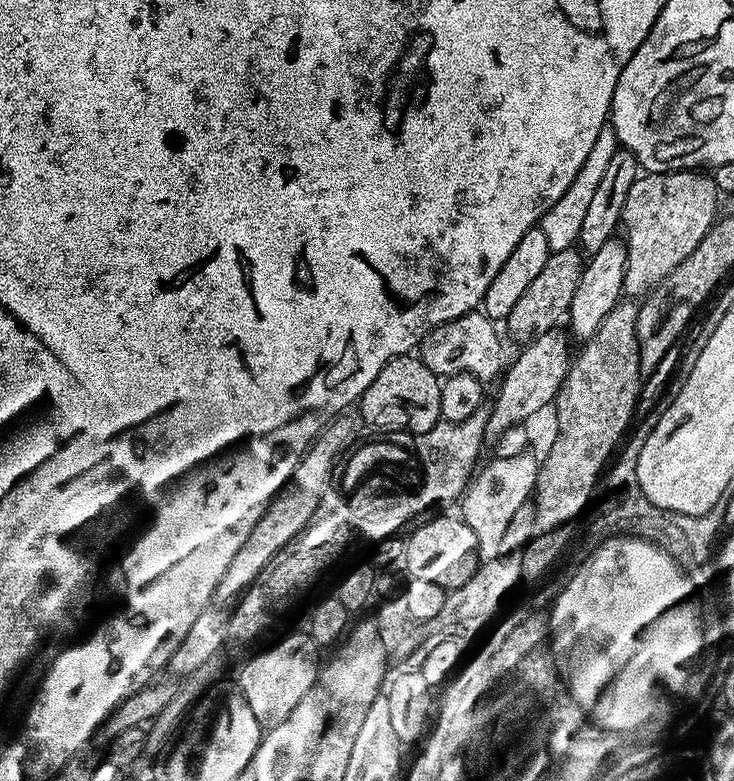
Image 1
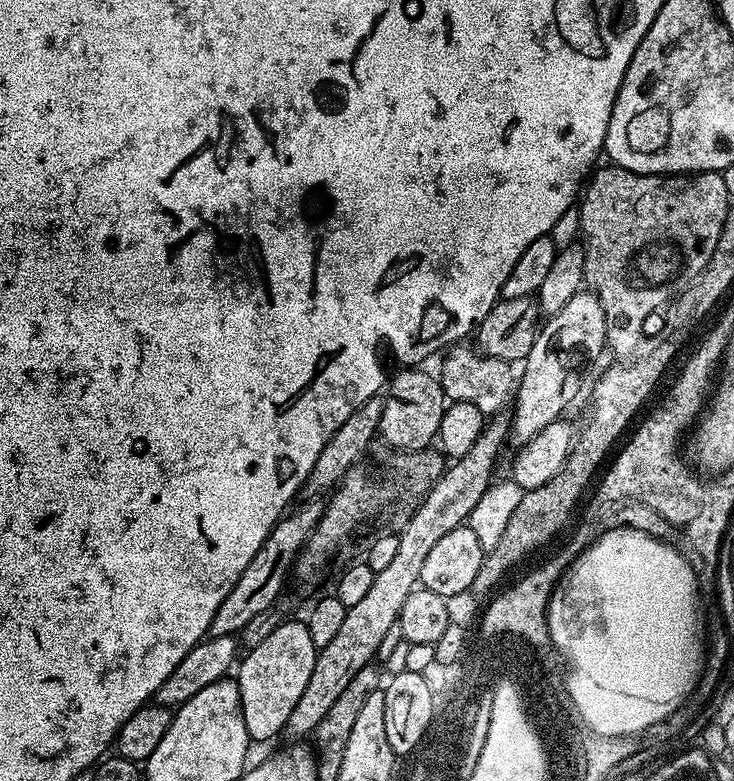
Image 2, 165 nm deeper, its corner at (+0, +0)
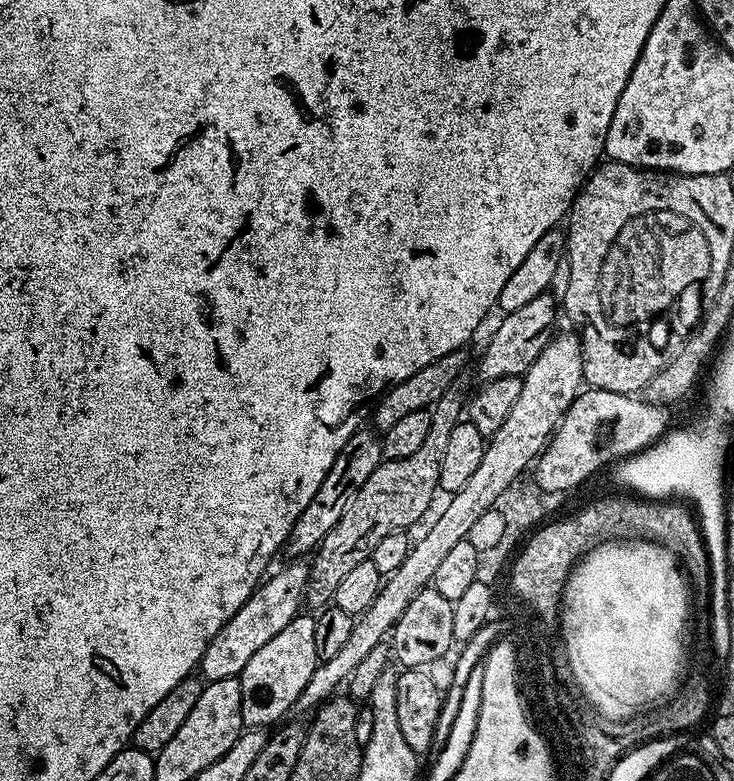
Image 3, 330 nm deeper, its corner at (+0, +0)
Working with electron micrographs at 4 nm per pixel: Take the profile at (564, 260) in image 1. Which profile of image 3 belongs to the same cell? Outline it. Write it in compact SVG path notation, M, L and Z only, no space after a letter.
M465 366L450 387L430 409L431 424L426 440L416 453L407 458L381 461L374 473L362 484L358 494L350 500L333 530L326 534L309 563L305 603L320 610L332 601L335 590L348 571L353 571L359 563L371 559L378 543L390 533L407 531L430 508L434 496L438 494L443 455L454 426L461 423L466 401L476 384L473 367Z

